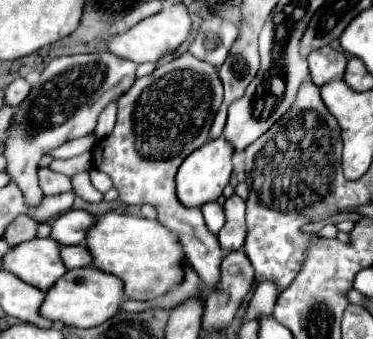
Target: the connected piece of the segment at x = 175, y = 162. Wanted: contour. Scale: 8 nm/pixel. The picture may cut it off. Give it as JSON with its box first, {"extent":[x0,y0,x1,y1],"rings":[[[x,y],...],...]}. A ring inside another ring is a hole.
{"extent":[92,53,224,289],"rings":[[[184,53],[160,65],[154,73],[134,81],[134,85],[118,99],[118,119],[112,133],[106,139],[100,139],[92,149],[94,167],[110,175],[122,203],[152,205],[158,213],[158,221],[178,233],[188,265],[208,289],[216,289],[220,283],[220,263],[224,253],[218,237],[208,231],[202,211],[178,203],[174,177],[182,161],[208,141],[210,123],[214,121],[220,103],[222,83],[218,79],[218,69]]]}

